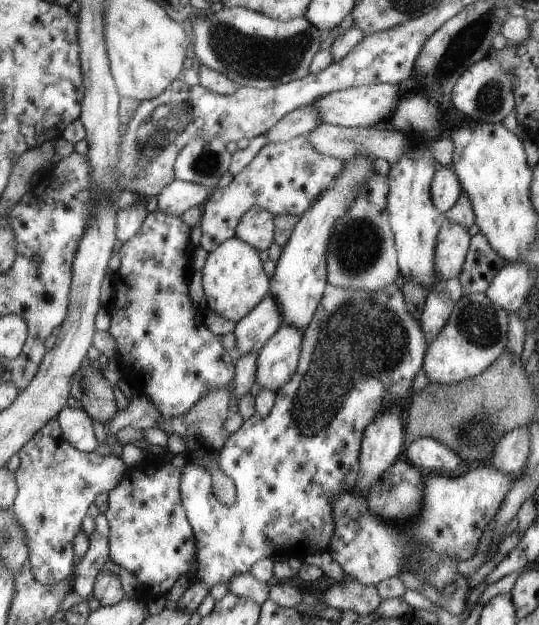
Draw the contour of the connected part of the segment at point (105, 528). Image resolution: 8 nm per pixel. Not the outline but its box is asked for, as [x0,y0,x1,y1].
[72,514,110,598]

